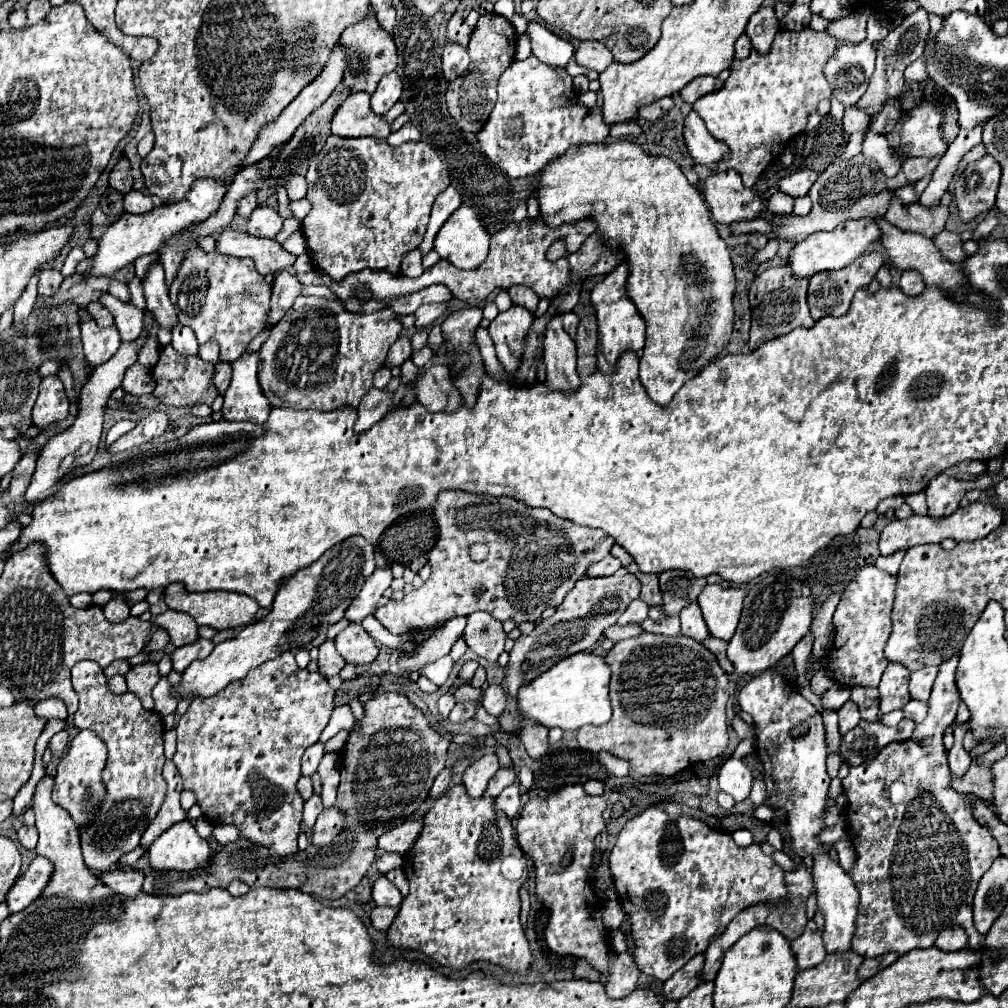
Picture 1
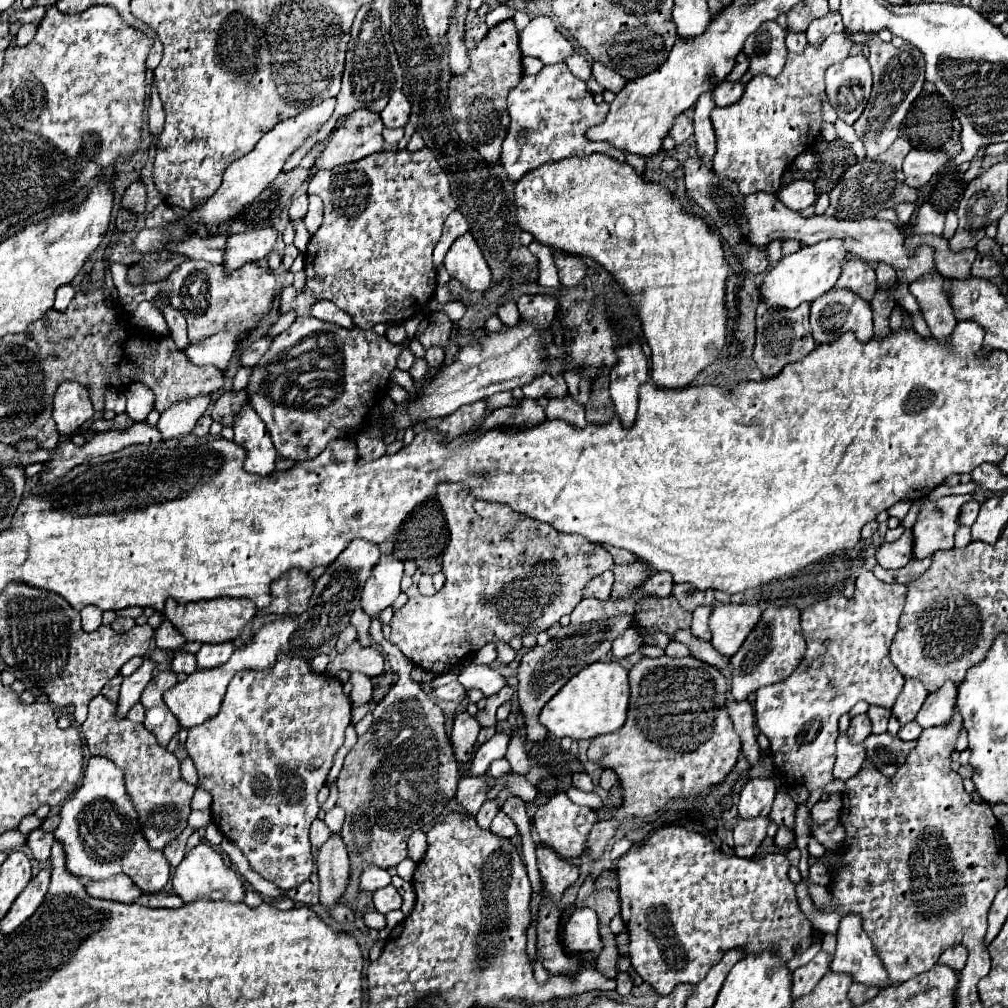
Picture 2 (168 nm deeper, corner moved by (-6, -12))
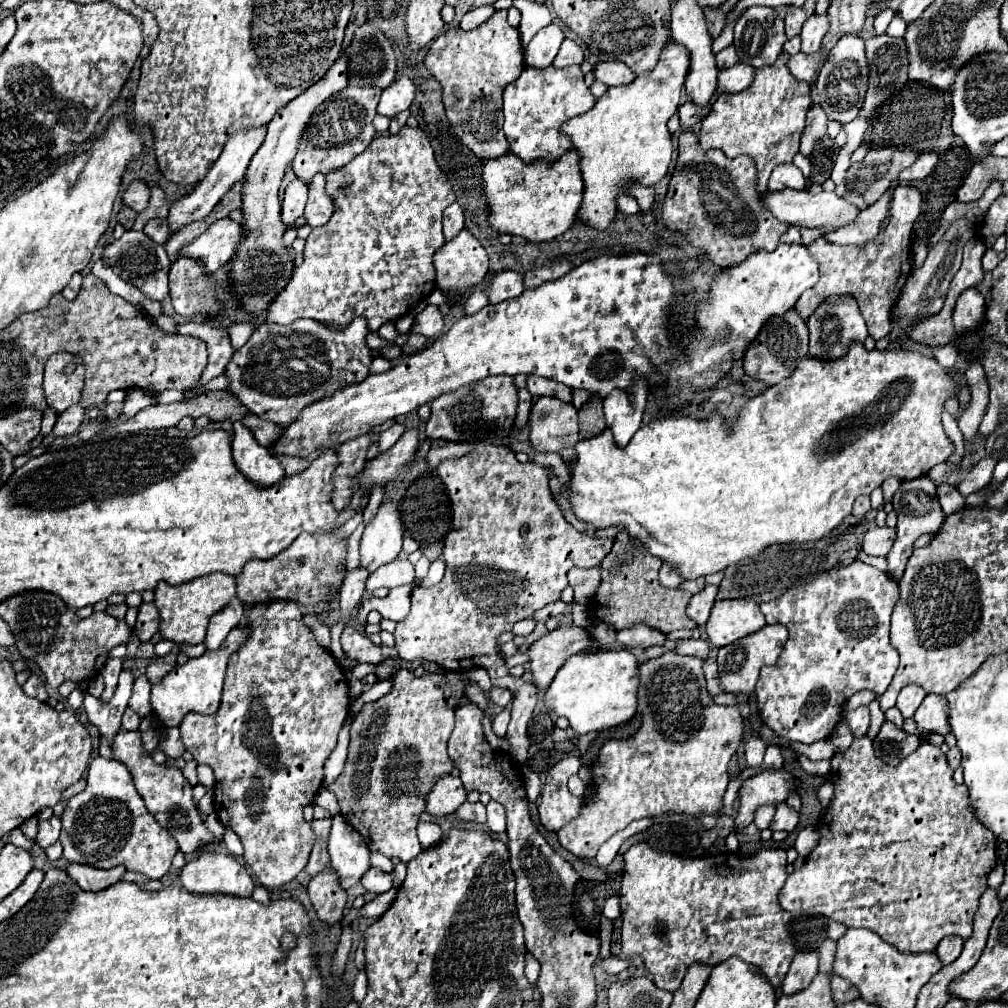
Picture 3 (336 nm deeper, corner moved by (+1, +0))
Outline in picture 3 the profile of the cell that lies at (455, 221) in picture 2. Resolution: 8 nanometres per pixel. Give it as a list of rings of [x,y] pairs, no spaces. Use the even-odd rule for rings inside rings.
[[[457,203],[449,205],[445,209],[445,213],[443,213],[443,235],[445,235],[445,241],[451,241],[463,227],[465,227],[463,209]]]

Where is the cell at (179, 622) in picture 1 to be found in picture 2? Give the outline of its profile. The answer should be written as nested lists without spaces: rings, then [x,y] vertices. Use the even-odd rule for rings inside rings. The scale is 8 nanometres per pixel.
[[[168,619],[162,621],[162,625],[154,631],[154,639],[156,639],[156,645],[166,651],[180,651],[188,643]]]

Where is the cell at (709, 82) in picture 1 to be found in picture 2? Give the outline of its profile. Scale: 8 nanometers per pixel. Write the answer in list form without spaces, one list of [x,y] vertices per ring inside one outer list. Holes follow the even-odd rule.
[[[724,81],[720,87],[716,87],[712,91],[712,99],[716,103],[716,107],[728,107],[732,103],[736,103],[744,93],[744,87],[742,83],[730,83],[730,81]]]

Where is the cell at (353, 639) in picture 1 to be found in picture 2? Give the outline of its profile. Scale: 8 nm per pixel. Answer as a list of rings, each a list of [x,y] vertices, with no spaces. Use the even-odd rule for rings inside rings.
[[[354,641],[354,645],[350,645],[342,655],[328,663],[324,674],[334,677],[340,669],[376,677],[384,671],[384,655],[378,647],[362,647],[358,641]]]

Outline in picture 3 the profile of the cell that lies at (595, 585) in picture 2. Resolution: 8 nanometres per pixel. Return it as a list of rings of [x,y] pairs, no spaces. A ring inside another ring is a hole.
[[[573,567],[567,573],[567,579],[569,579],[569,585],[575,589],[575,601],[579,605],[589,605],[595,589],[599,587],[601,573],[599,573],[599,567],[591,567],[591,569]]]

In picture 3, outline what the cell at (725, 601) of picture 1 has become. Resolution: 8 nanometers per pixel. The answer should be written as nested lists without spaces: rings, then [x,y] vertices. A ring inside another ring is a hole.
[[[753,599],[717,601],[707,621],[707,635],[715,647],[723,647],[763,629],[765,617]]]

